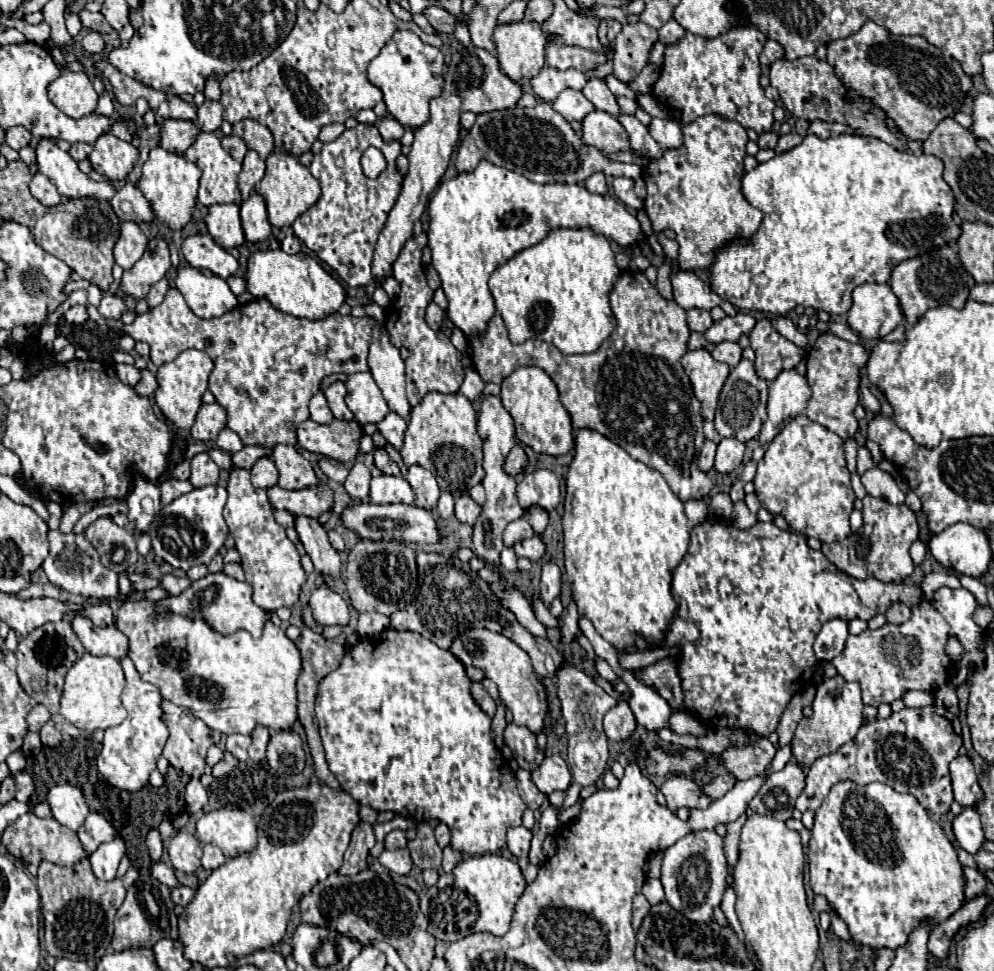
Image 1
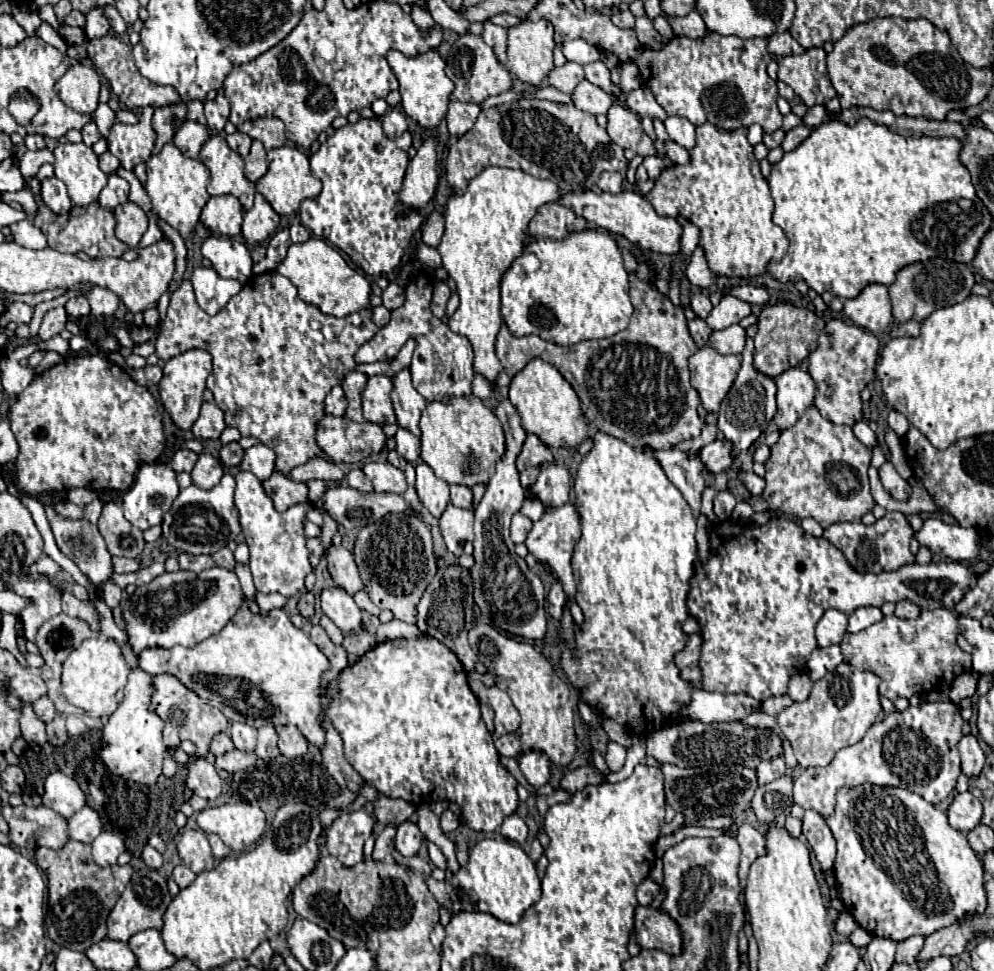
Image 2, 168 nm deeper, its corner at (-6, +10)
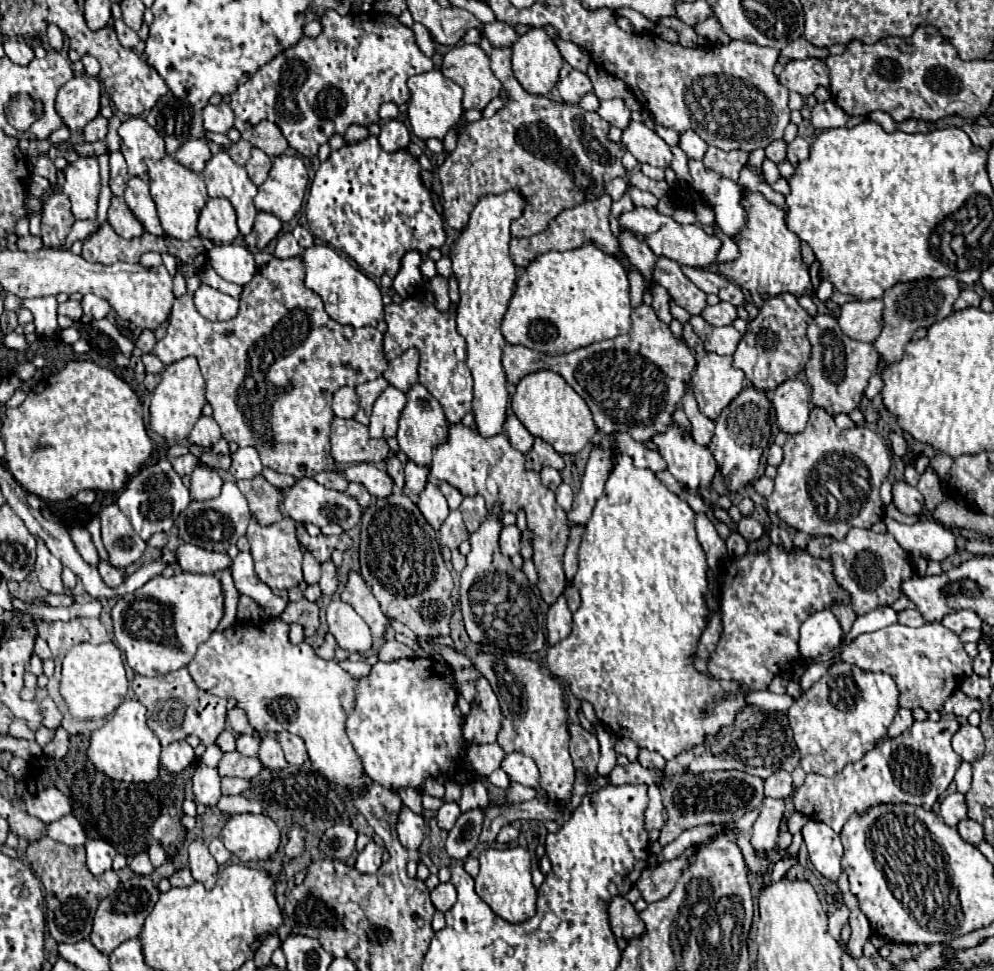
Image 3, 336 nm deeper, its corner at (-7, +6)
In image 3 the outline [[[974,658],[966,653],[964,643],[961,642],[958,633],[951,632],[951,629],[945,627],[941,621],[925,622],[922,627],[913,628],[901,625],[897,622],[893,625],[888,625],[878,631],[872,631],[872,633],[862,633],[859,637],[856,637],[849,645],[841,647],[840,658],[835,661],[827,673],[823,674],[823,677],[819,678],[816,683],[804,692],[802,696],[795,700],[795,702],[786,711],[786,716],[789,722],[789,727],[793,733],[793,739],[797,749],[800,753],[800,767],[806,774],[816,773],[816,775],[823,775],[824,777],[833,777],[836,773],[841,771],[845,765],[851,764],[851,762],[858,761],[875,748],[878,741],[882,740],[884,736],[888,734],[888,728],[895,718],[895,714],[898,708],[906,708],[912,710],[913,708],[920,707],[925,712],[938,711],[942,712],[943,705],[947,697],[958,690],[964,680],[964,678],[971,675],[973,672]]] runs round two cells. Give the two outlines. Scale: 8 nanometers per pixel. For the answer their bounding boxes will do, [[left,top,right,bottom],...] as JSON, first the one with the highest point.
[[839,621,974,712],[786,660,899,777]]

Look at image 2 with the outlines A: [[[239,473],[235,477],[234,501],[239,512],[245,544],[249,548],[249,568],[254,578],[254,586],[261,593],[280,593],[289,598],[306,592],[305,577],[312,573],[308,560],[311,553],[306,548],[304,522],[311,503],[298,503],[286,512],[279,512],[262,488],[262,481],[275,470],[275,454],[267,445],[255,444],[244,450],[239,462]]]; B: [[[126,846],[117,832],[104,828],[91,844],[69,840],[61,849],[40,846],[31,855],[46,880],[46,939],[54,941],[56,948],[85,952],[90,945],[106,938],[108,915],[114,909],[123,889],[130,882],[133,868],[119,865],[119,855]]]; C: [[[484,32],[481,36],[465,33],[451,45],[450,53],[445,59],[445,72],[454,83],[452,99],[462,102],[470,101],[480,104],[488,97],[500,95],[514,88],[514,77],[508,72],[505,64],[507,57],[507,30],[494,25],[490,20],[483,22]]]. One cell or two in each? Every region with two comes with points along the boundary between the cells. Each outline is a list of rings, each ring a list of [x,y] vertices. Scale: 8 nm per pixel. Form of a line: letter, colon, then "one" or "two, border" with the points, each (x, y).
A: two, border (239, 471), (251, 472), (261, 482)
B: two, border (91, 844), (91, 858), (98, 865), (108, 866), (116, 864)
C: two, border (481, 36), (493, 51), (504, 65)

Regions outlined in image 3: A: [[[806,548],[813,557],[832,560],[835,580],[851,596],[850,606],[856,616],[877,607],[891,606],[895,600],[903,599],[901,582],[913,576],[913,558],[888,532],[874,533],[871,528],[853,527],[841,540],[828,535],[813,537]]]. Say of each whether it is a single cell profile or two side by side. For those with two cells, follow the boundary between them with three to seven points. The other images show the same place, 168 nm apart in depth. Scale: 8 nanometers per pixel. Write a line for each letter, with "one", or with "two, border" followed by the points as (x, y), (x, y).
A: one

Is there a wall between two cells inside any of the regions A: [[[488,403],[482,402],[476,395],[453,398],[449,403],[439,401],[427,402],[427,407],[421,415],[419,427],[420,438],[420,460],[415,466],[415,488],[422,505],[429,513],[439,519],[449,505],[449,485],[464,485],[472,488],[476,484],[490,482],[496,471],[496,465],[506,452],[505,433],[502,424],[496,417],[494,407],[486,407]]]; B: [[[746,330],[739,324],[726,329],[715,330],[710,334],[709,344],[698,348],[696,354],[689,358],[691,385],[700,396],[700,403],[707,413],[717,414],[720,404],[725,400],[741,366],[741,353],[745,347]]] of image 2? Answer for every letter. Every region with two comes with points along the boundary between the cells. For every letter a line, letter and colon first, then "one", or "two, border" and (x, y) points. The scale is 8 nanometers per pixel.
A: two, border (421, 461), (439, 478), (449, 484)
B: two, border (708, 346), (711, 346), (721, 354), (735, 354), (739, 357)

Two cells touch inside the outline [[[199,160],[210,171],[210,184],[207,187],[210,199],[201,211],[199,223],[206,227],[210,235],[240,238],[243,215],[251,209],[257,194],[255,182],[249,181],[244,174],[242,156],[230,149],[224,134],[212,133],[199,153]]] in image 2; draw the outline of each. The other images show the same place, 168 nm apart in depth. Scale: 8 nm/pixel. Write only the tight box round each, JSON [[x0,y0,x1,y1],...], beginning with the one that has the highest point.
[[199,134,257,212],[199,196,244,238]]

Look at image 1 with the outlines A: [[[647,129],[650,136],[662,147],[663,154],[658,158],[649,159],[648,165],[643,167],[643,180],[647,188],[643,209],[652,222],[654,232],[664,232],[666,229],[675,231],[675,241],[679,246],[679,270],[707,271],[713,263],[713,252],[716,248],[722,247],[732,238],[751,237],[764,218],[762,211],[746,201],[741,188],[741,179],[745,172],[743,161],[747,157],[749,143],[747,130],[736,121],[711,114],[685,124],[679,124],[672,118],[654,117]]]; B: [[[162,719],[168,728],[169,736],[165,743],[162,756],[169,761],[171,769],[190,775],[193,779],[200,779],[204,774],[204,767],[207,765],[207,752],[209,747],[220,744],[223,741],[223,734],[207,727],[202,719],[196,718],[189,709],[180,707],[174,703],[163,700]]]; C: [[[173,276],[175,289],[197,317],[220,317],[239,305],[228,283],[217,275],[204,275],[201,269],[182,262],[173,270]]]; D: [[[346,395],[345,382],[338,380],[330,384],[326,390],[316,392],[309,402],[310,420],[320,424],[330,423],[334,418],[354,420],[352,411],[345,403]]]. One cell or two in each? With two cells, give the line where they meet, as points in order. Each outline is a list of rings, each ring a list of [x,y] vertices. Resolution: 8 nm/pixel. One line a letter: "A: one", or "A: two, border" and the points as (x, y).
A: two, border (681, 124), (682, 141), (680, 145), (663, 150)
B: one
C: one
D: two, border (322, 391), (329, 410), (335, 417)

